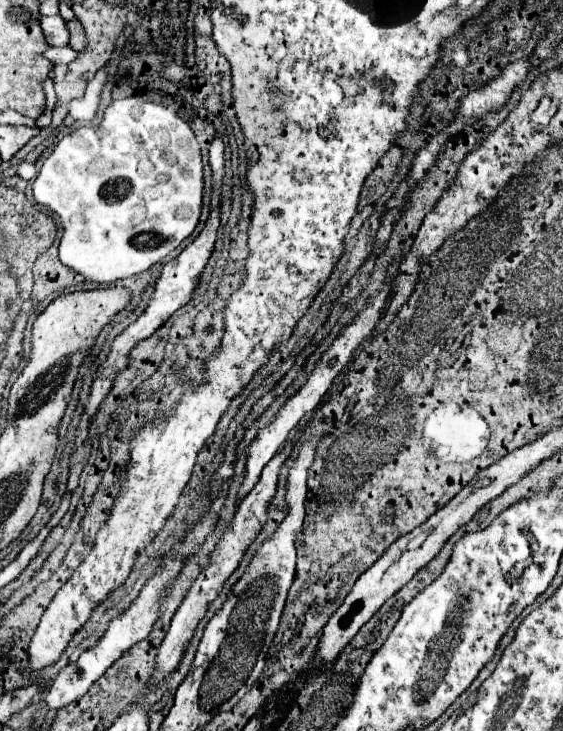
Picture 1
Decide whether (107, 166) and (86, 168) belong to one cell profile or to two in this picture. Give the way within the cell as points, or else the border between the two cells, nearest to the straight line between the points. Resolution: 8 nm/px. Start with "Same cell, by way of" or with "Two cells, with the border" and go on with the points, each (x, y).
Same cell, by way of (96, 168)

